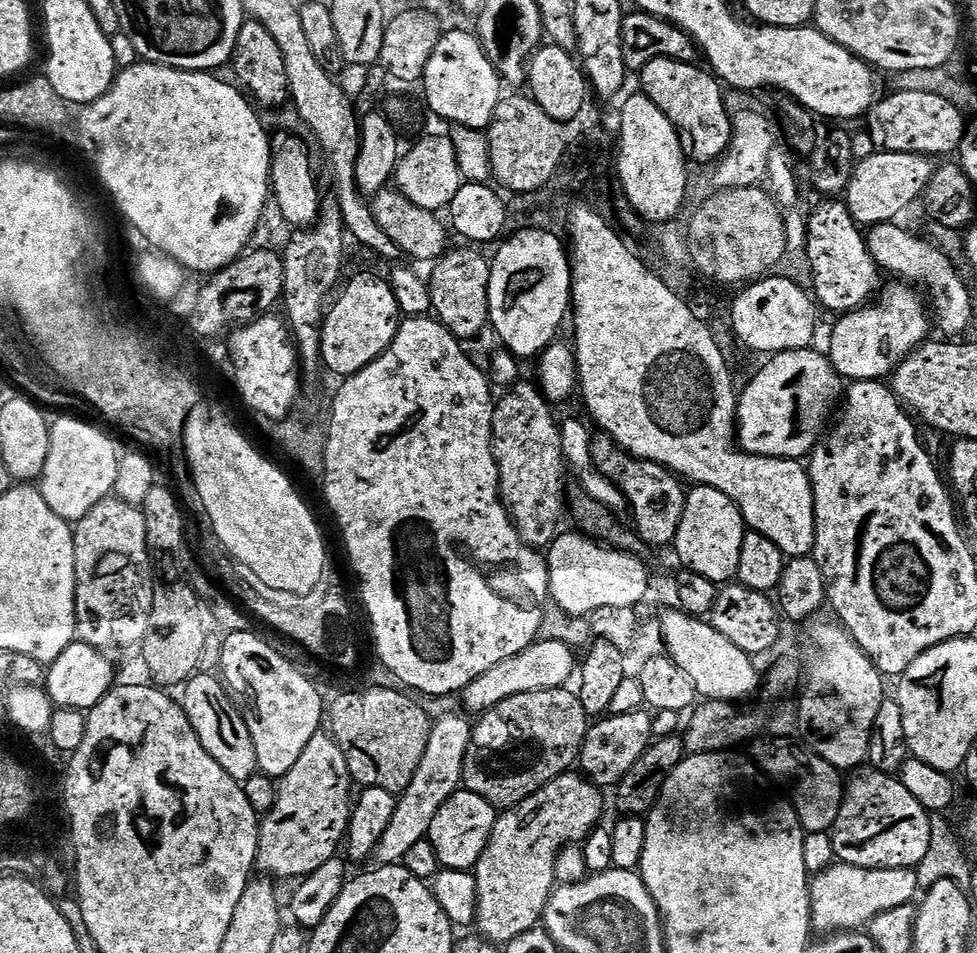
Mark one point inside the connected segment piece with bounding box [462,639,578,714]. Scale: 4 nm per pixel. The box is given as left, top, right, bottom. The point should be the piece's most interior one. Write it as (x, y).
(544, 665)

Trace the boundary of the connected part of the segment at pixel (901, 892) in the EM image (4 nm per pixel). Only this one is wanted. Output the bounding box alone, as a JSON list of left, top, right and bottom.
[808,862,920,934]

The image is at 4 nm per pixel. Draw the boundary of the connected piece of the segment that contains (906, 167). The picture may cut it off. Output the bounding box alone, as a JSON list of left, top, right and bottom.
[846,150,934,226]

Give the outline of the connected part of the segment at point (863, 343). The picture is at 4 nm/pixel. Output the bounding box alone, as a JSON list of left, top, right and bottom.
[826,282,930,381]

